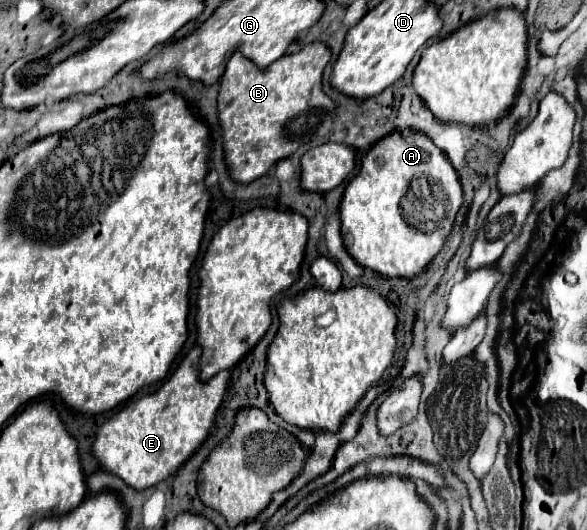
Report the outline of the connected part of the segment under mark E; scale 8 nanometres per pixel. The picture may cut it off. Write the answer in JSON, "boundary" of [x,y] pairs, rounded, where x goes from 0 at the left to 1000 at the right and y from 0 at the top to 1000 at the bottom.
{"boundary":[[[329,653],[267,740],[223,755],[206,777],[169,804],[155,857],[175,887],[203,898],[230,925],[247,925],[284,906],[342,842],[387,747],[394,702],[373,702],[342,725],[339,675],[342,657]]]}

